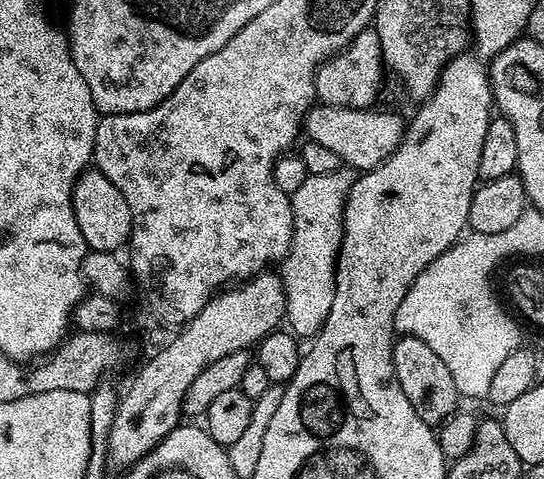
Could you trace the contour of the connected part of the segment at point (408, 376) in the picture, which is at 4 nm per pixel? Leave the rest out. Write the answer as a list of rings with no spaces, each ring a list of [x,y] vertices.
[[[412,334],[396,337],[393,348],[393,368],[397,372],[397,380],[401,384],[401,392],[405,392],[409,404],[413,404],[413,412],[425,420],[433,428],[439,428],[450,416],[460,409],[461,395],[457,384],[453,384],[453,376],[449,367],[425,340]]]

